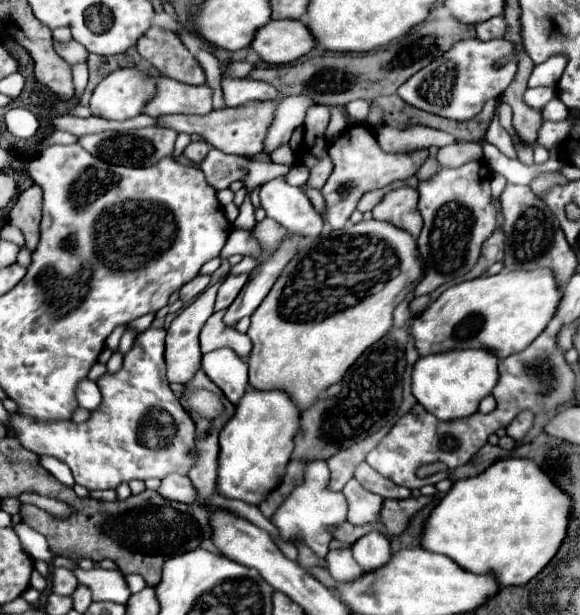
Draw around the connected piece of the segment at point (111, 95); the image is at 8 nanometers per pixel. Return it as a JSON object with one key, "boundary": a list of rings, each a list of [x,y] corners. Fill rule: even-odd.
{"boundary":[[[139,68],[115,70],[105,80],[101,80],[101,84],[95,88],[95,92],[91,96],[91,104],[89,104],[91,116],[99,116],[103,120],[115,120],[115,122],[129,120],[141,112],[141,108],[145,106],[145,102],[149,98],[153,98],[153,94],[155,94],[153,72],[139,70]]]}

